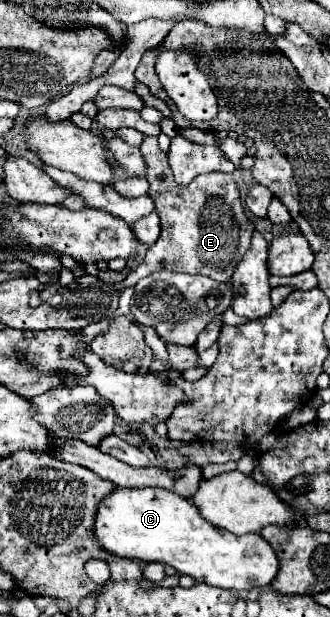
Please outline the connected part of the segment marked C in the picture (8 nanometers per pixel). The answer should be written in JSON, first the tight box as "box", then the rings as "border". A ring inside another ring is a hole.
{"box":[94,488,278,592],"border":[[[114,488],[98,504],[94,518],[94,538],[102,550],[114,556],[132,558],[140,562],[168,564],[174,566],[180,574],[192,576],[196,582],[206,582],[210,586],[236,592],[266,586],[278,574],[278,558],[272,546],[260,534],[234,536],[222,528],[216,528],[202,518],[198,508],[188,498],[180,498],[178,494],[162,488]]]}

